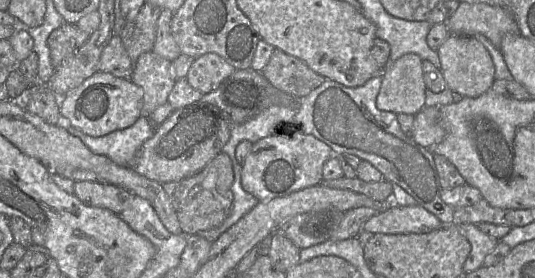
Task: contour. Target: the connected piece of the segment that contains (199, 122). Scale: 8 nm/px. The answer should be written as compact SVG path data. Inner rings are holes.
M252 68L235 70L213 91L204 94L194 103L174 110L157 128L151 138L144 142L132 169L139 175L161 184L190 177L202 170L227 143L233 126L252 119L271 106L299 108L299 99L273 87L261 72Z

